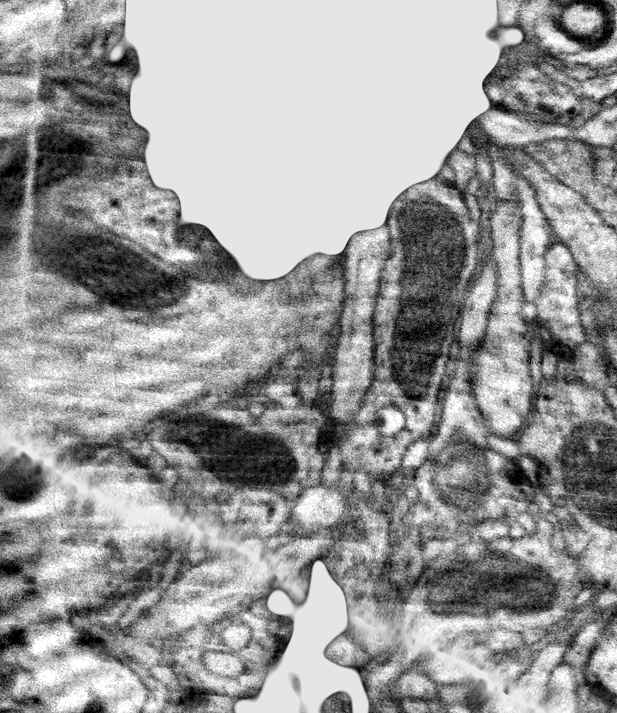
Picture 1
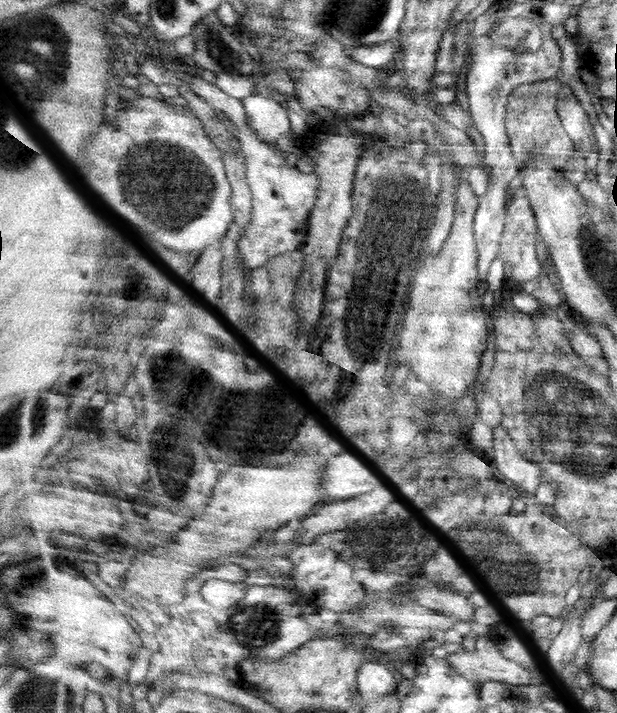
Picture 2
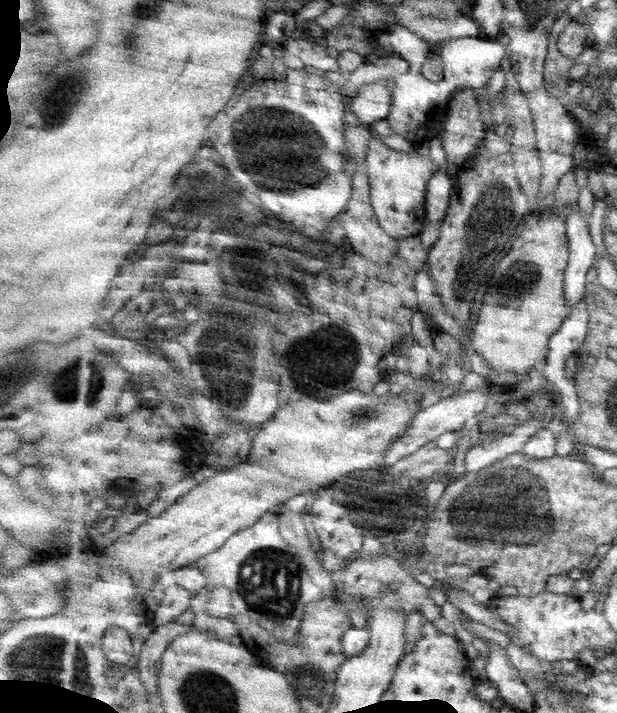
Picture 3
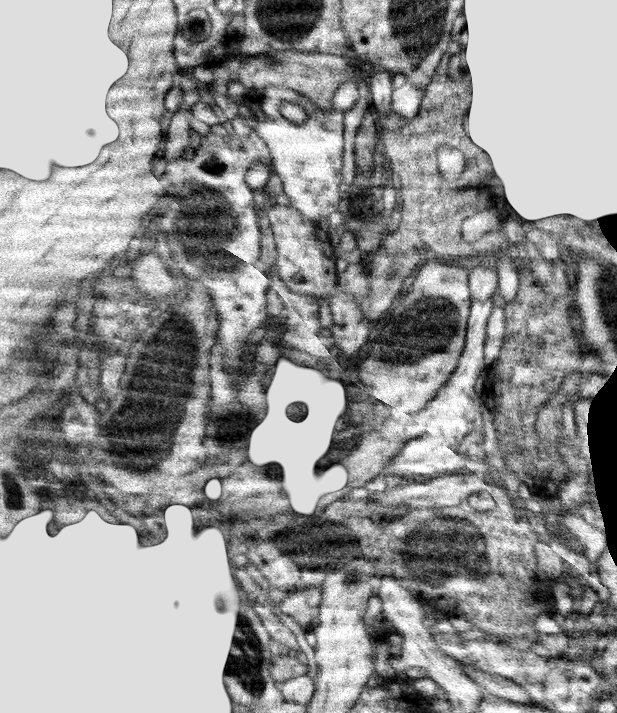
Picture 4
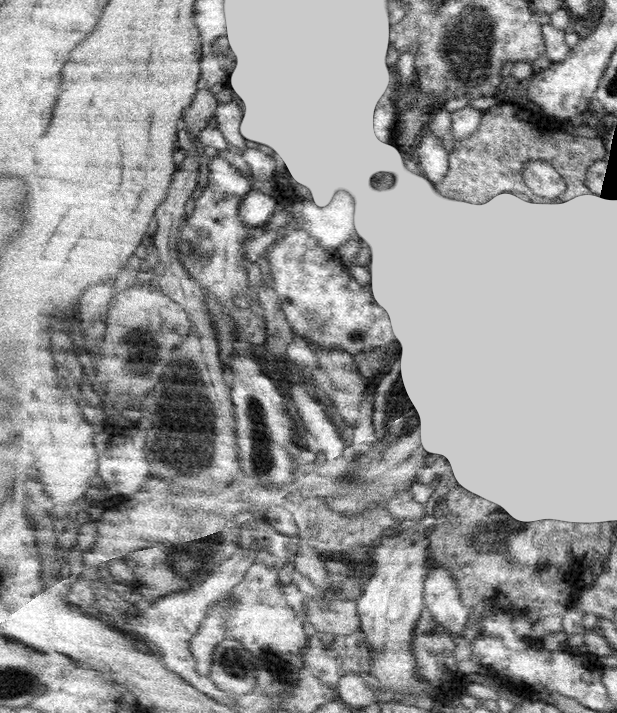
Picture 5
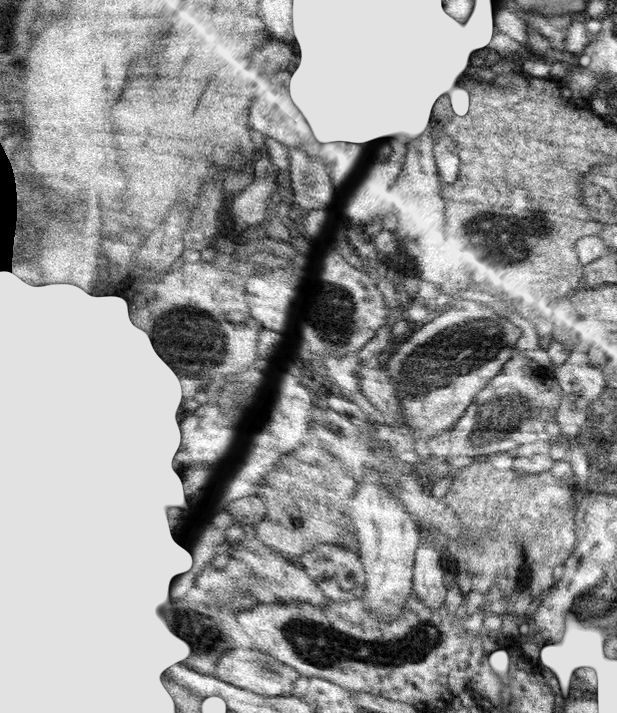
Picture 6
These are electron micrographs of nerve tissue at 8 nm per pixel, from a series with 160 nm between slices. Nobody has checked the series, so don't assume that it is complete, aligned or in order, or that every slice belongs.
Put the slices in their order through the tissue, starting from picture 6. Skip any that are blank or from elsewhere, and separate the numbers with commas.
6, 5, 4, 3, 2, 1

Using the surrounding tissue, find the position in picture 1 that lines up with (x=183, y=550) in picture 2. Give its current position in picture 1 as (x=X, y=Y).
(x=203, y=590)

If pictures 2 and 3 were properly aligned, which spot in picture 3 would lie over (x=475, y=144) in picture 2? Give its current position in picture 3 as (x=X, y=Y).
(x=573, y=135)

